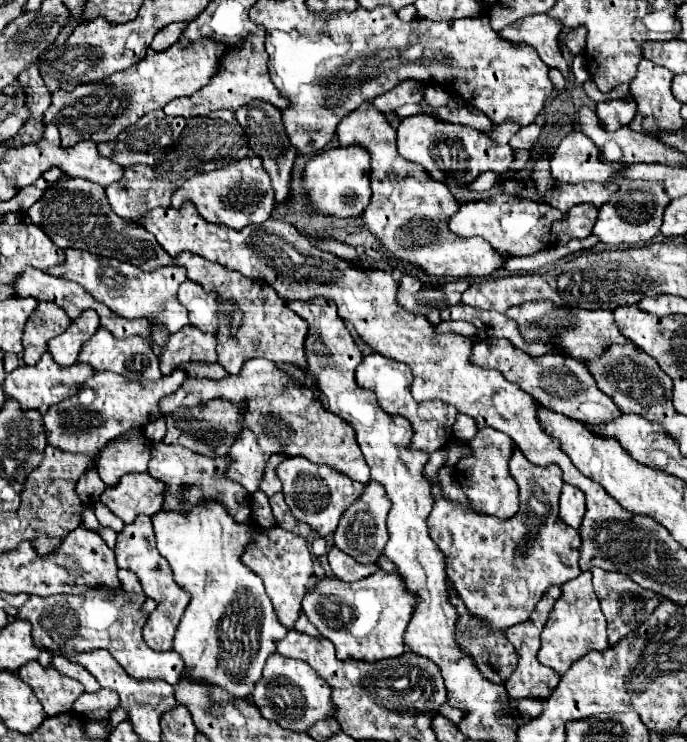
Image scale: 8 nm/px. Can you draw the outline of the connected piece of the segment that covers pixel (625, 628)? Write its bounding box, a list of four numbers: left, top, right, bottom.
[592,568,660,644]

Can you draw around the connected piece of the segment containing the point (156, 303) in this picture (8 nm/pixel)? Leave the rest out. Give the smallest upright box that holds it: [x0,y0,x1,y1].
[46,248,190,332]

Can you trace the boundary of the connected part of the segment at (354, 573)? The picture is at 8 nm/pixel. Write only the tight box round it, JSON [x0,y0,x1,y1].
[326,546,376,582]

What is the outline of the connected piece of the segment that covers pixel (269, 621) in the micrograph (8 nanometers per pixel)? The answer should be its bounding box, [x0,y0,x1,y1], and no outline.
[152,500,288,698]

